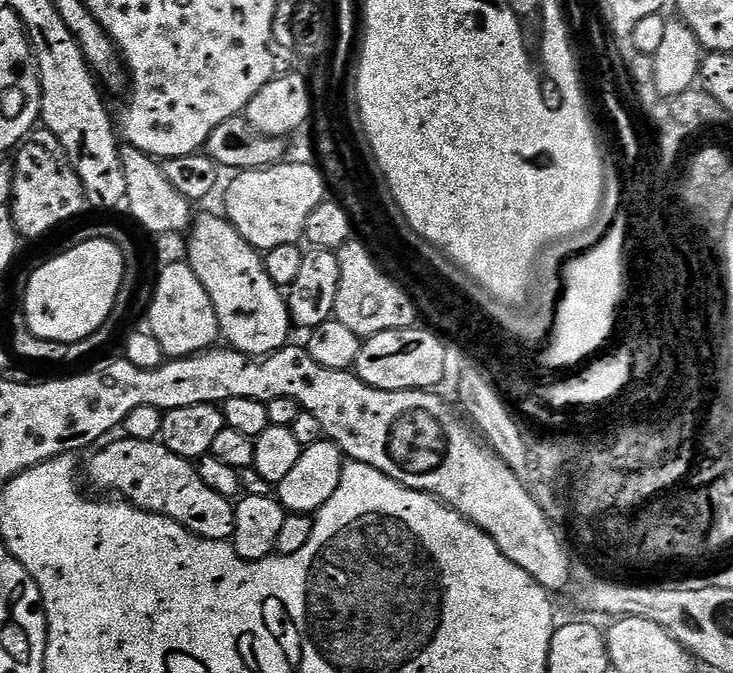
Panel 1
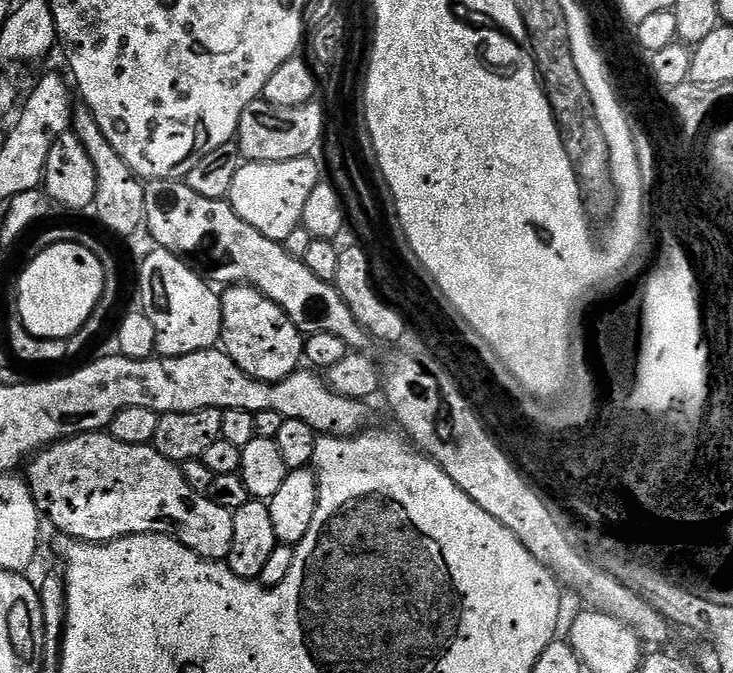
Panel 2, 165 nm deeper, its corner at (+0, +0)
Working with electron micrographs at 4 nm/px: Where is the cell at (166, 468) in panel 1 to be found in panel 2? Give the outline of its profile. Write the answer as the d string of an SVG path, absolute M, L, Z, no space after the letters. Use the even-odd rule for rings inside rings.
M107 431L83 432L82 435L71 436L68 440L58 440L55 444L50 444L47 448L35 453L31 457L27 468L28 476L26 475L26 483L32 492L33 501L36 503L36 508L40 516L47 523L49 520L58 531L65 532L65 537L82 540L86 544L109 544L111 540L126 538L127 536L162 534L163 536L169 536L178 542L182 542L182 546L186 546L194 554L198 554L202 560L218 560L224 562L228 559L230 545L234 543L233 512L226 510L222 506L217 506L207 494L198 490L190 490L190 482L186 482L183 467L177 461L168 460L162 454L158 454L158 450L153 448L151 444L127 444L126 442L118 442L118 438L114 438Z

